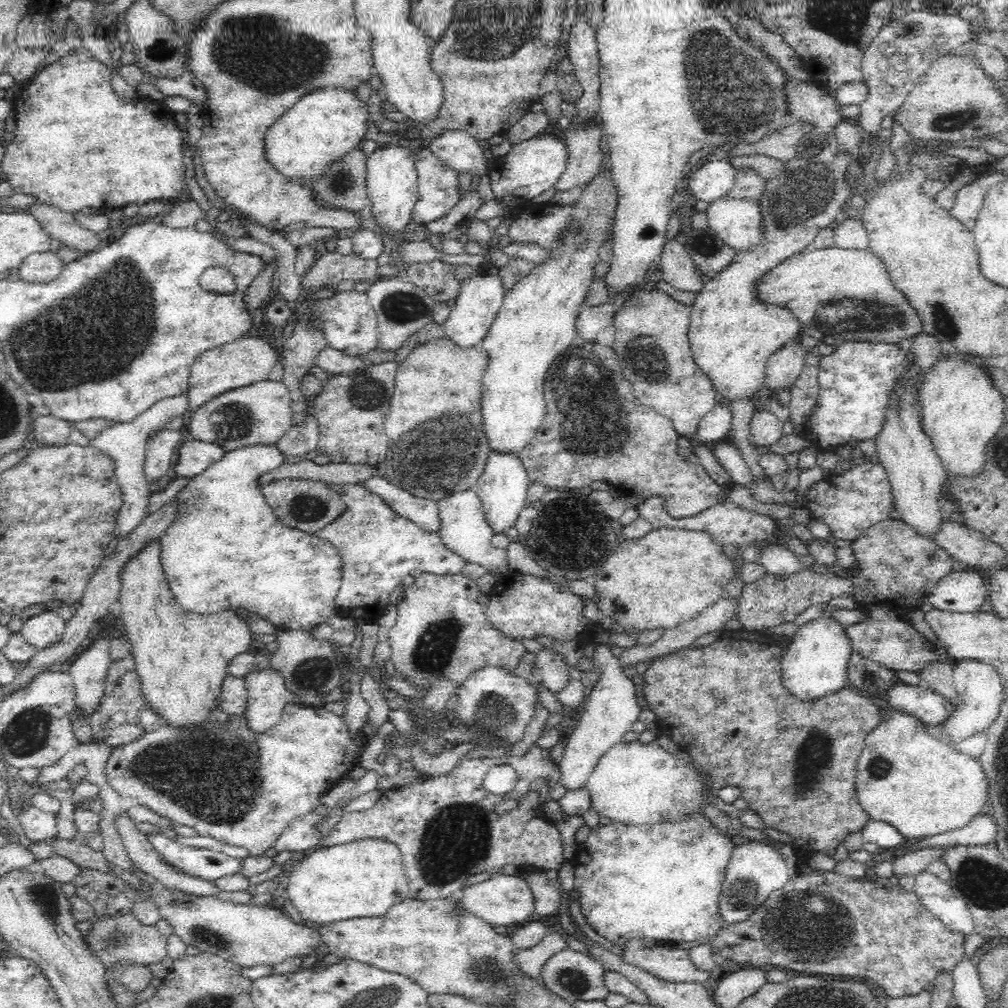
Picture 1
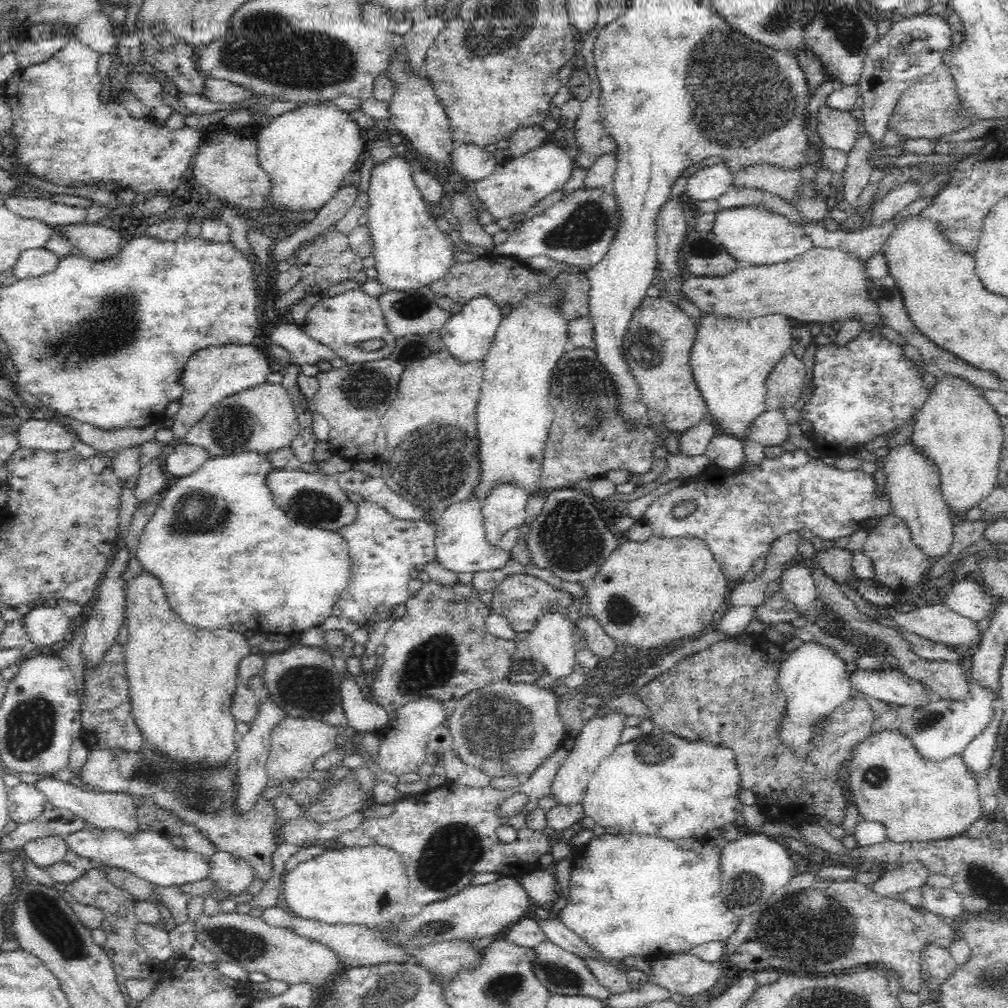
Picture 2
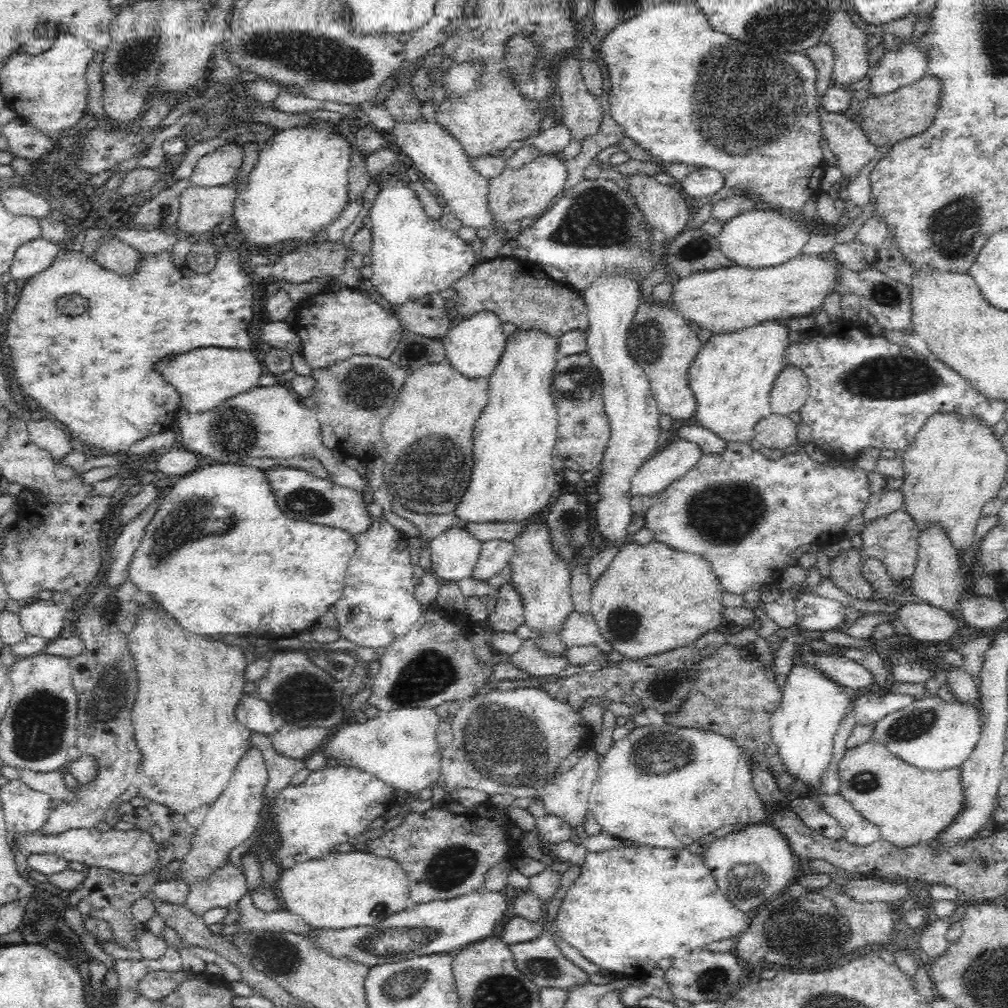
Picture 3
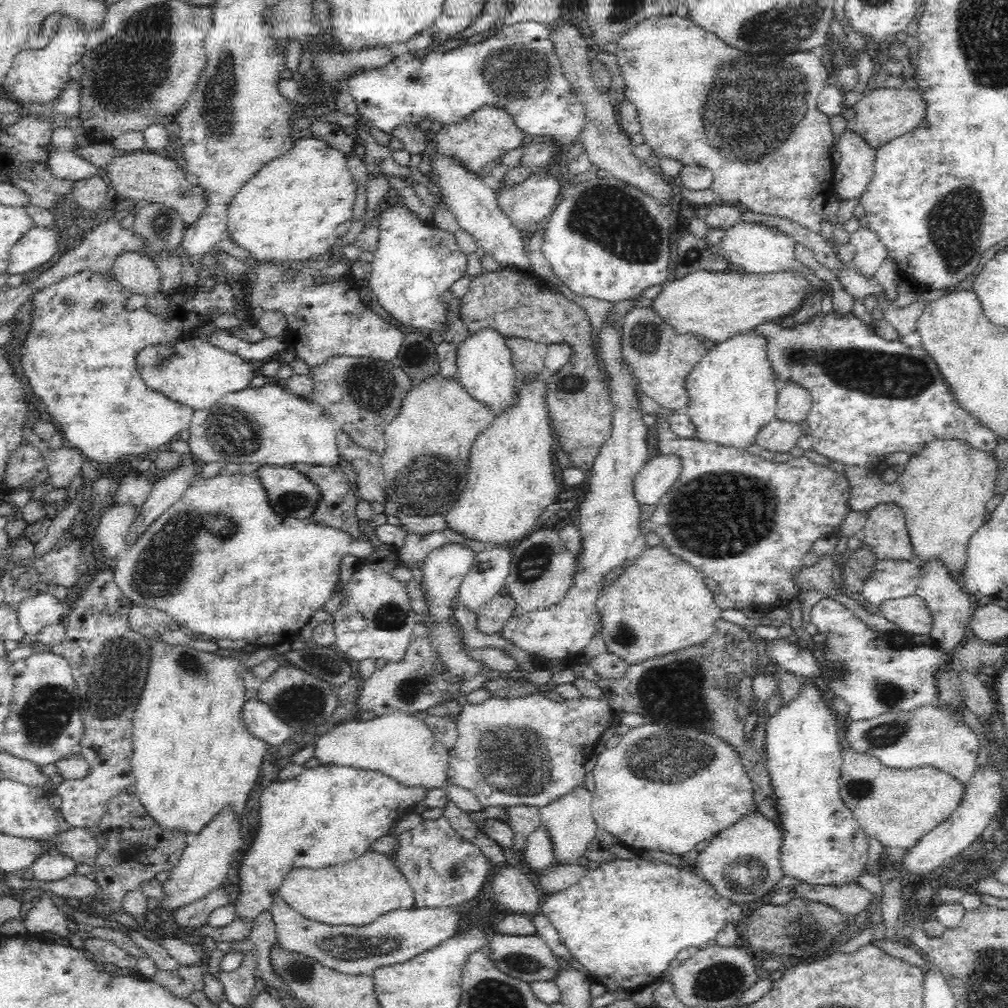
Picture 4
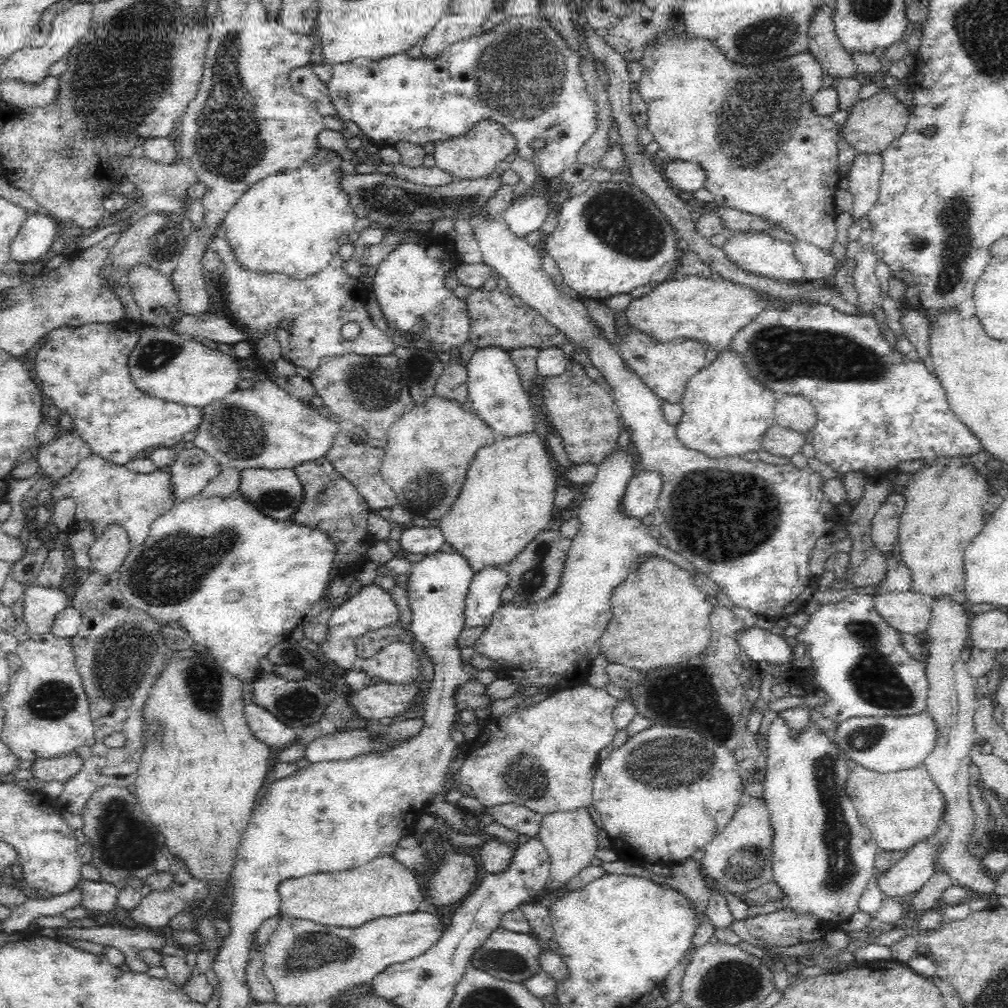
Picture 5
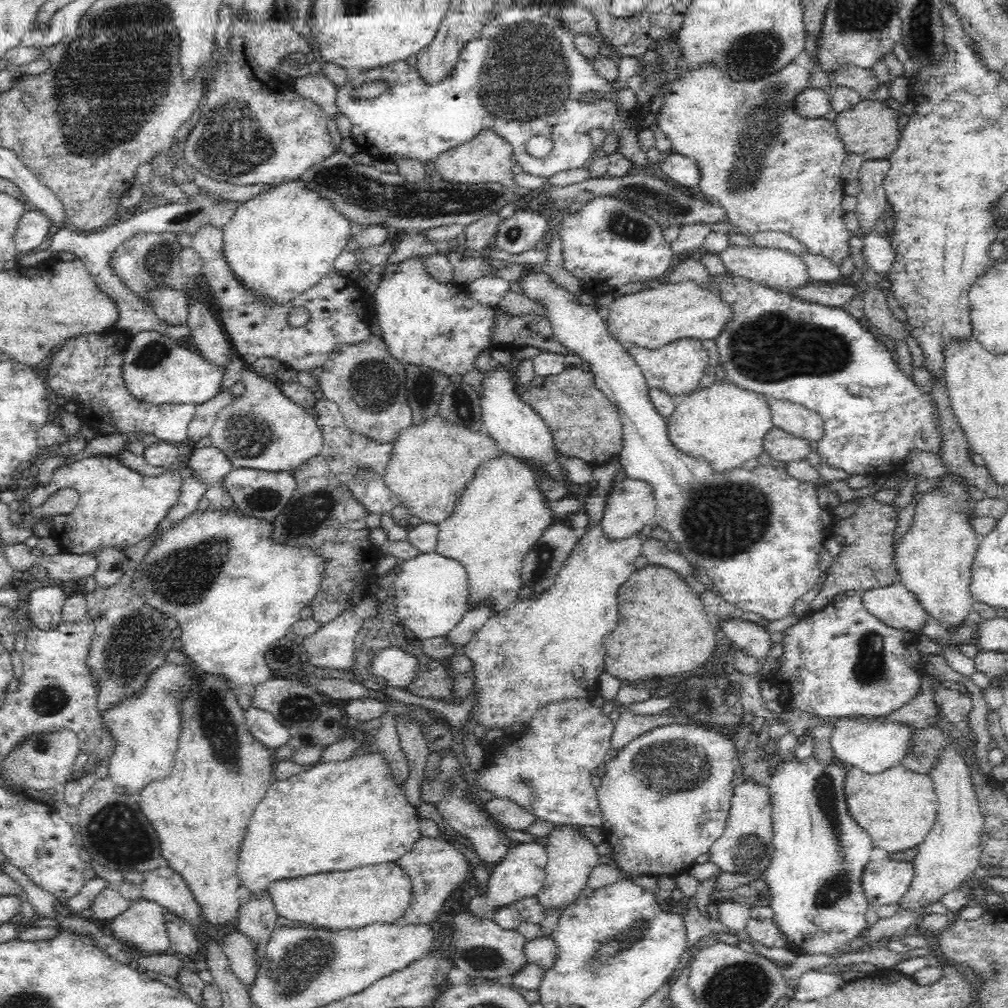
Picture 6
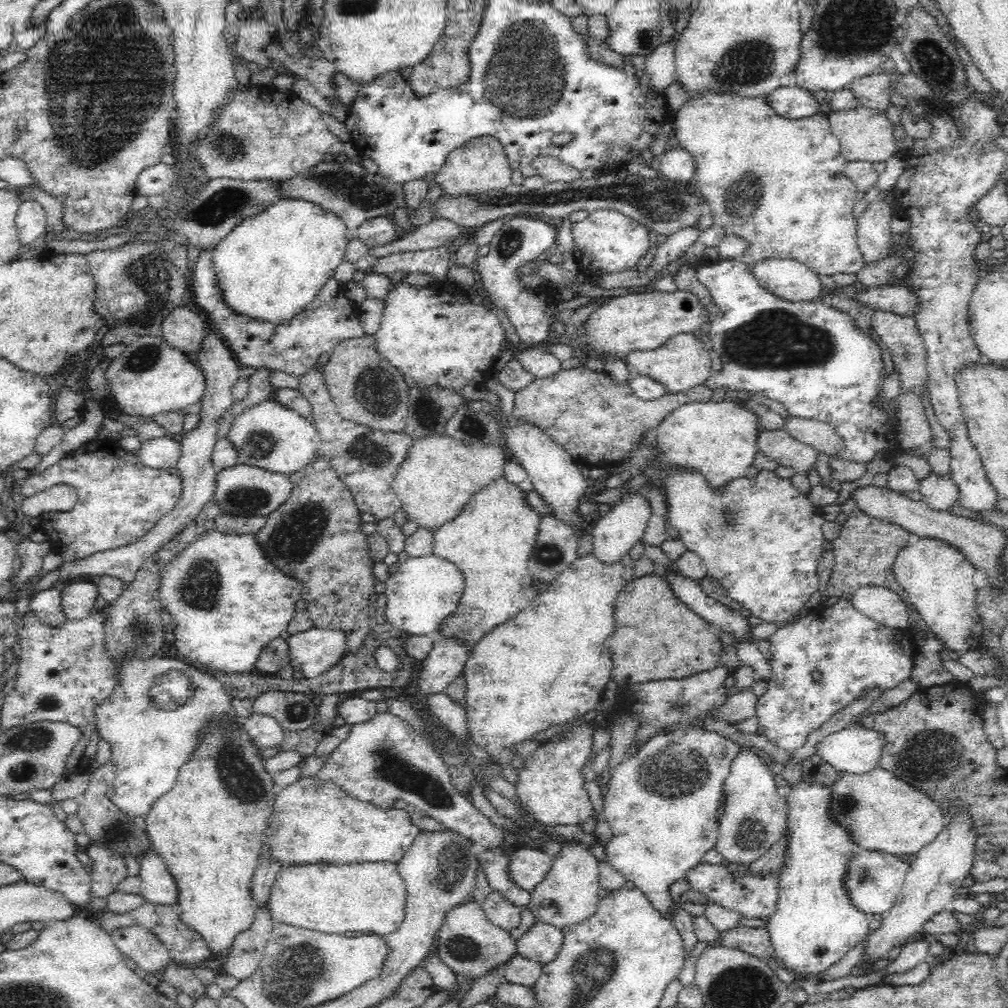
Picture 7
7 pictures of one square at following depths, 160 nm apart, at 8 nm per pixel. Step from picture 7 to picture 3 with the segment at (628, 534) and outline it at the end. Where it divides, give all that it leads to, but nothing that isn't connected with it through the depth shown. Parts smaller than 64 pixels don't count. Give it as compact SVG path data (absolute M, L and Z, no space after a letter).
M676 438L672 443L667 442L664 447L657 451L657 454L646 460L631 478L629 494L650 496L662 492L676 479L684 476L694 468L695 464L702 458L702 449L698 444L686 439Z

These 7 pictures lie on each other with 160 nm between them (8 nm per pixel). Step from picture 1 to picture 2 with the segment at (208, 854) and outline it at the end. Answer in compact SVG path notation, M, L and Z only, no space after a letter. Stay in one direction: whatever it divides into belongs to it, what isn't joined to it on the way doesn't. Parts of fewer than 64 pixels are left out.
M87 826L64 836L64 841L68 850L72 850L79 857L126 869L152 885L180 887L204 880L212 874L211 858L198 852L190 852L184 847L176 847L167 836L162 836L156 830L139 831L134 836L127 836L119 830L100 830Z

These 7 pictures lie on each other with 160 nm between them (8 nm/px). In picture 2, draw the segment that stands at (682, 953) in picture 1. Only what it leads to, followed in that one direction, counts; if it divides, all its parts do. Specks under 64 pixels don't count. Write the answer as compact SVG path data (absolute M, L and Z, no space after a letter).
M692 953L675 954L672 958L661 956L650 960L650 981L671 993L682 993L687 998L710 990L718 982L723 973L723 961L708 963L700 960Z

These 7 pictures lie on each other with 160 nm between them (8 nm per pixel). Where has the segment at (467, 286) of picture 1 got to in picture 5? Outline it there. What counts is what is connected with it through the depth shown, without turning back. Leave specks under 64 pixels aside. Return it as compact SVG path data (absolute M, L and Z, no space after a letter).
M498 345L477 347L466 364L466 372L470 408L494 429L496 435L517 435L536 429L529 397L524 392L518 369L507 350Z

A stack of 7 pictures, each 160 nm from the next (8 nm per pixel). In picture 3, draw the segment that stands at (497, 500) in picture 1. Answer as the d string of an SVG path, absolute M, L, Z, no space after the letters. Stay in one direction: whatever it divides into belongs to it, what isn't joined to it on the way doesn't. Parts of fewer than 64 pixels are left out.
M490 539L483 543L482 551L472 578L481 581L498 574L514 556L514 544L505 540Z

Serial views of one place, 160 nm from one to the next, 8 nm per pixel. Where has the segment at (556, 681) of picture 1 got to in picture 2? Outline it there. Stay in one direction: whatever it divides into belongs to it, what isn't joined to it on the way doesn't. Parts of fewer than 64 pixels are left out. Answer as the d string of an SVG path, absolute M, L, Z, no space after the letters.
M546 614L540 621L536 622L536 626L524 636L517 639L517 648L515 651L516 658L536 660L543 664L545 676L552 680L564 678L578 670L575 662L576 650L574 649L574 641L572 639L572 628L576 624L568 617L560 614Z

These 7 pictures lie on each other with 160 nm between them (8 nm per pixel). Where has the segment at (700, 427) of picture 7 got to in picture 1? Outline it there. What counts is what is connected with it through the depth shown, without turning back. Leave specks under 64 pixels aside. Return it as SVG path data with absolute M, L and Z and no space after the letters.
M824 135L810 137L806 140L799 153L793 159L781 161L783 171L767 178L764 192L758 200L760 206L761 225L759 234L761 239L749 249L737 252L734 258L722 267L711 279L706 279L702 290L696 295L692 305L692 314L689 324L689 344L692 354L704 373L710 375L712 385L724 401L730 401L736 397L745 397L752 393L762 392L765 384L765 372L770 355L782 345L788 344L792 338L799 335L801 322L796 315L784 305L766 303L756 297L756 286L762 276L766 276L772 268L782 264L788 258L802 253L802 250L813 247L816 234L824 228L828 228L841 211L844 204L850 203L848 198L852 196L850 185L846 181L846 174L850 164L858 156L854 150L844 152L839 149L836 136Z

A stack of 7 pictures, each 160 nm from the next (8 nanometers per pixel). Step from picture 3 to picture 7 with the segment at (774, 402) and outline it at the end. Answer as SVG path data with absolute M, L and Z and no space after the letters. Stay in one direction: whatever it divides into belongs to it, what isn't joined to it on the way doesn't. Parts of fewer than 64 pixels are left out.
M796 415L783 419L785 429L794 438L814 447L818 453L834 454L841 447L839 436L824 421L800 418Z

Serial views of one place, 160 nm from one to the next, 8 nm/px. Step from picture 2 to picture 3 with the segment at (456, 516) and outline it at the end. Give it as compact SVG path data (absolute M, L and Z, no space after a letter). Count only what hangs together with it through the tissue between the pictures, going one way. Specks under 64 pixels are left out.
M466 520L446 527L429 542L433 572L438 578L452 582L471 578L482 546L483 543L470 534Z

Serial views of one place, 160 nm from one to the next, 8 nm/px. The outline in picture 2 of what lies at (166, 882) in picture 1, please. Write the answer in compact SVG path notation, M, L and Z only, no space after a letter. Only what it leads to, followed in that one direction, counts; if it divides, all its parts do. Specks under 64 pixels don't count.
M54 777L36 782L36 788L46 797L46 801L52 803L53 807L70 812L82 819L87 826L100 830L119 830L127 836L134 836L140 830L136 805L132 796L104 791L86 791L71 782L60 781Z

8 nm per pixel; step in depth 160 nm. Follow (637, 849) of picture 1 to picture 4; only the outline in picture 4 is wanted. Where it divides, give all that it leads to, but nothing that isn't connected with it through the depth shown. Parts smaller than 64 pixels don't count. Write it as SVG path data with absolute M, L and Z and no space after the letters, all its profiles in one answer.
M636 856L632 860L616 857L614 860L604 860L604 862L599 862L599 864L598 868L592 868L592 870L586 868L582 878L579 878L579 881L572 886L566 887L560 892L544 896L540 912L548 917L548 920L554 925L554 928L559 932L564 944L568 947L570 953L574 955L574 958L590 972L592 981L598 981L606 988L607 992L630 992L661 980L663 972L670 968L672 960L678 958L680 950L690 948L690 946L694 946L694 948L702 946L702 944L714 940L724 926L728 926L728 924L736 925L742 920L742 907L719 895L716 889L700 875L694 863L683 862L680 866L672 866L672 864L666 864L666 862L656 862L656 860L646 860L646 858Z

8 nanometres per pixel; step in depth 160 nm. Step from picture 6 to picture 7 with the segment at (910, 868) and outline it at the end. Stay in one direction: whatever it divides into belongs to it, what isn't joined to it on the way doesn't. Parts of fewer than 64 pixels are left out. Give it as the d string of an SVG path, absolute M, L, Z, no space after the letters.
M859 849L854 860L848 864L848 876L846 876L846 887L850 891L852 903L871 917L884 916L901 893L908 871L909 863L900 856Z

